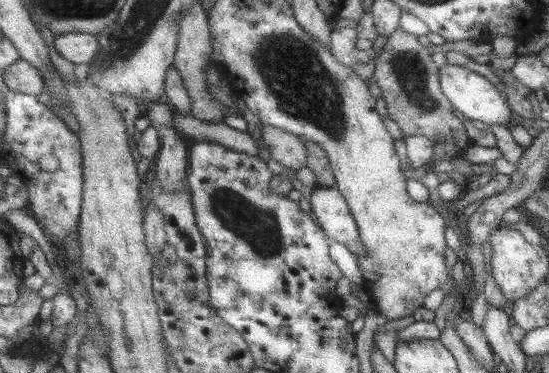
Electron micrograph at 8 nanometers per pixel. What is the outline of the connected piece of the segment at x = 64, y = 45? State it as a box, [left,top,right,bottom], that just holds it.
[55,32,100,67]

